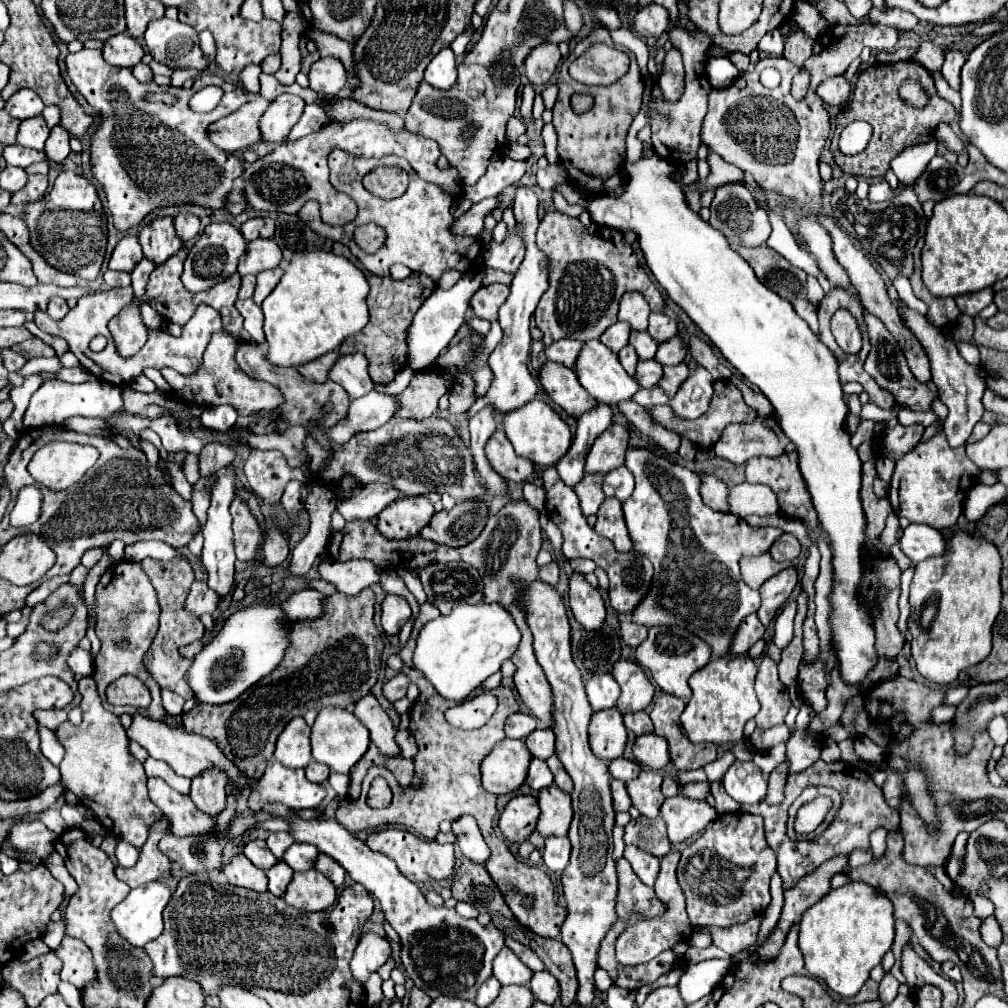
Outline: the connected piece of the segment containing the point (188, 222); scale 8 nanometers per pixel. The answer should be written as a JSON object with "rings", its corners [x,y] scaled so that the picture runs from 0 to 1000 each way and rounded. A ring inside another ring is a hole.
{"rings":[[[178,211],[174,215],[174,229],[180,235],[180,239],[189,239],[197,233],[197,215],[191,211]]]}

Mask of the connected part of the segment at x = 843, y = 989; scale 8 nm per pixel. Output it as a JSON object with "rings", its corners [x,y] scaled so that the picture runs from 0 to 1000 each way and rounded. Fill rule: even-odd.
{"rings":[[[844,874],[822,884],[811,894],[793,916],[793,941],[799,949],[799,961],[820,975],[834,989],[852,985],[862,969],[862,963],[874,955],[888,932],[886,896],[872,888],[856,874]]]}

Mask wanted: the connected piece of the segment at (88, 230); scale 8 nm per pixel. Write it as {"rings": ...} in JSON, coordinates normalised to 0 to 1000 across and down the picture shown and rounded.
{"rings":[[[72,170],[59,172],[53,188],[41,199],[29,203],[25,221],[31,229],[31,243],[49,263],[86,279],[98,273],[106,245],[106,215],[94,184],[86,176]]]}

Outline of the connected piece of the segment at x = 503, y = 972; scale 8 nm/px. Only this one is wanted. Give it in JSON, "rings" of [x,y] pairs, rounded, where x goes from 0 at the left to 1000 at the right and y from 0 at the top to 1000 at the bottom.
{"rings":[[[499,939],[499,943],[489,951],[489,967],[497,977],[521,977],[529,963],[505,939]]]}

